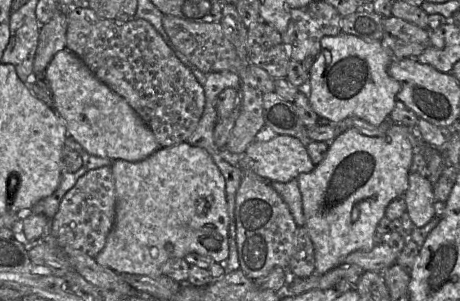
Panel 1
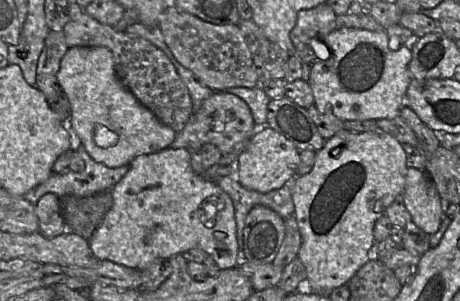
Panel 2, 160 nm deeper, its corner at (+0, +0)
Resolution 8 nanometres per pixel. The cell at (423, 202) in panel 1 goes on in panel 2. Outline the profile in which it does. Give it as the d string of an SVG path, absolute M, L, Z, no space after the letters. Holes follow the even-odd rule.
M408 168L403 192L404 205L411 221L425 233L432 235L441 225L440 196L436 186L424 170Z

